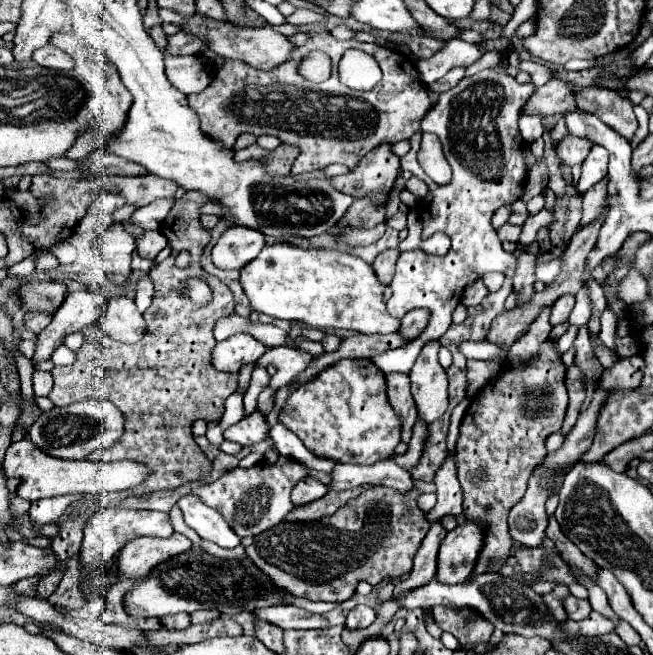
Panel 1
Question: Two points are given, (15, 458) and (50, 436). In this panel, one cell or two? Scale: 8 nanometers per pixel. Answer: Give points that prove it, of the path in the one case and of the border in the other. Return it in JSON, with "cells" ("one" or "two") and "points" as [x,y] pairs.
{"cells":"two","points":[[28,436],[37,448],[40,448],[49,456],[65,460],[89,459]]}

